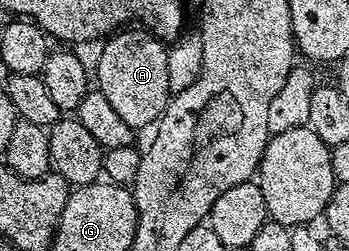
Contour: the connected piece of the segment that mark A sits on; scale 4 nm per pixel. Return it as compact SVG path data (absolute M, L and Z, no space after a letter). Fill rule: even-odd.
M121 29L124 38L116 32L104 42L108 54L102 52L94 78L96 82L104 78L104 87L99 89L99 93L108 90L108 95L103 99L107 101L112 98L111 107L122 116L126 124L133 128L148 128L153 125L148 118L152 119L156 110L163 113L160 106L166 109L170 101L170 98L164 95L164 70L170 66L170 50L163 41L156 46L160 39L147 29L136 29L140 30Z

